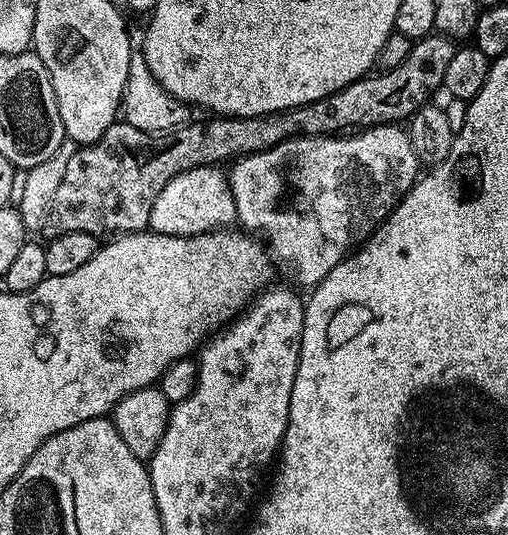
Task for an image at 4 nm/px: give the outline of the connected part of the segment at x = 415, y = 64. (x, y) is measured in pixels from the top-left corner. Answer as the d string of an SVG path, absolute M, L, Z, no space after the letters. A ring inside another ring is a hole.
M436 32L428 34L414 41L407 60L399 68L370 73L323 100L303 104L296 110L282 110L279 114L259 118L213 116L208 119L210 122L189 120L177 129L162 133L141 131L124 120L113 122L99 140L77 149L68 161L67 172L47 212L44 237L91 232L101 240L106 236L138 234L149 229L151 208L159 192L177 174L197 166L217 168L302 134L356 134L373 126L404 123L432 99L429 97L436 90L444 87L447 64L454 49L454 39Z

